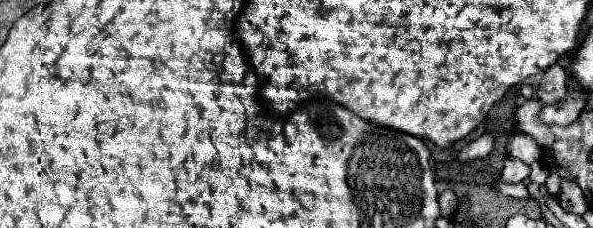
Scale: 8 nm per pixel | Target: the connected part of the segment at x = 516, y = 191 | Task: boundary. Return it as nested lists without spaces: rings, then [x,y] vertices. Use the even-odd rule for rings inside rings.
[[[498,181],[498,183],[496,183],[496,187],[498,187],[504,195],[508,195],[508,197],[516,197],[516,199],[530,199],[530,193],[528,193],[528,189],[526,189],[526,185],[524,185],[524,183],[518,183],[518,185],[506,185],[506,183]]]

